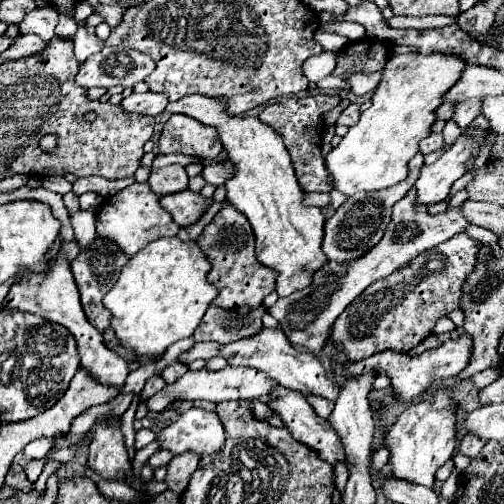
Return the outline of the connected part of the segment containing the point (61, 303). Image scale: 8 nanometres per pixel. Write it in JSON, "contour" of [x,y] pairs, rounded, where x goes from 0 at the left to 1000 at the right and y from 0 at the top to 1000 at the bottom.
{"contour":[[[113,514],[113,522],[105,526],[105,538],[50,550],[38,565],[26,565],[14,581],[14,589],[6,593],[6,609],[65,621],[101,641],[125,645],[153,677],[153,696],[157,696],[157,716],[161,716],[165,736],[173,736],[200,764],[216,764],[228,772],[240,772],[248,764],[248,752],[256,744],[252,720],[244,708],[236,708],[232,700],[224,700],[208,688],[200,661],[192,661],[188,649],[173,637],[165,609],[157,601],[157,577],[145,558],[141,530],[137,530],[137,522],[129,522],[129,514]]]}

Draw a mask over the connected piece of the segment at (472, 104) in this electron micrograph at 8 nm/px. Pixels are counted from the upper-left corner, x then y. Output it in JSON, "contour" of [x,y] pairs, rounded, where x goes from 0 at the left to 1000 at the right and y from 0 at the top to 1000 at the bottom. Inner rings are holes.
{"contour":[[[931,196],[931,200],[923,200],[923,204],[907,204],[903,208],[903,224],[899,224],[899,240],[915,252],[915,256],[923,256],[946,228],[950,228],[950,220],[954,220],[954,196]]]}

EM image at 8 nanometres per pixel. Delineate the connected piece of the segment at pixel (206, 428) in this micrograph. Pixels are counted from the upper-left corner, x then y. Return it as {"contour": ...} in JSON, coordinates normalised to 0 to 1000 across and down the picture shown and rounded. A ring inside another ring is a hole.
{"contour":[[[375,812],[335,847],[323,847],[308,871],[315,891],[331,891],[343,903],[387,895],[399,911],[431,903],[446,879],[446,847],[431,819],[403,812]]]}

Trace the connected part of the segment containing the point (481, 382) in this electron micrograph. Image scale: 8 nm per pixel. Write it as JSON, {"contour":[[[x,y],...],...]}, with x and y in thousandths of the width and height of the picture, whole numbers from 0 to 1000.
{"contour":[[[978,728],[978,732],[962,732],[962,736],[954,736],[954,740],[946,740],[946,744],[938,744],[935,748],[935,756],[938,756],[938,764],[942,764],[942,772],[958,772],[962,764],[970,764],[970,760],[978,760],[986,748],[994,744],[994,732],[986,732],[986,728]]]}

